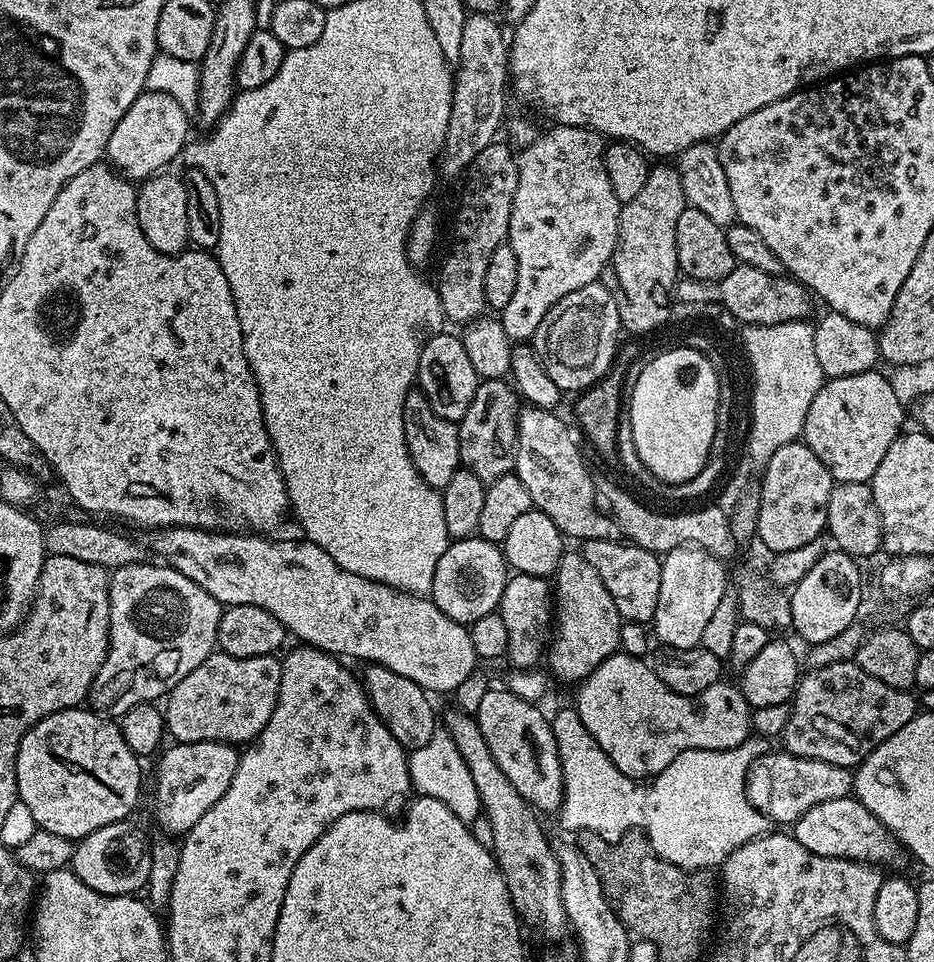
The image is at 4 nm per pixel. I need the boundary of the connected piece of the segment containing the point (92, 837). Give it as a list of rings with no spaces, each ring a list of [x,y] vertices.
[[[119,820],[75,841],[70,869],[98,894],[131,896],[139,893],[147,885],[151,857],[150,840],[144,837],[143,830],[135,828],[128,820]]]

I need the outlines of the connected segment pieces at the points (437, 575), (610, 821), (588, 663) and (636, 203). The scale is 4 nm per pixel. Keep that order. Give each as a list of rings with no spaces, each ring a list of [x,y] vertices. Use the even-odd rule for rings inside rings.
[[[479,536],[451,541],[434,570],[430,598],[447,617],[471,626],[478,618],[497,611],[507,577],[508,567],[499,545]]]
[[[568,706],[557,716],[551,717],[554,738],[558,742],[558,758],[562,762],[564,775],[564,800],[560,803],[558,819],[564,828],[577,830],[585,828],[603,839],[615,841],[624,832],[641,829],[648,837],[657,856],[669,865],[677,864],[680,870],[712,870],[723,865],[724,859],[738,846],[759,836],[767,836],[770,821],[757,805],[753,804],[746,791],[746,781],[752,763],[769,751],[765,737],[753,735],[730,750],[686,750],[666,766],[650,782],[637,782],[622,774],[600,749],[598,742],[582,726],[575,707]]]
[[[565,551],[554,573],[554,635],[546,652],[547,671],[560,680],[585,680],[606,658],[616,655],[621,623],[618,606],[614,606],[614,598],[602,586],[594,566],[579,551]]]
[[[668,162],[649,167],[648,177],[634,198],[620,205],[620,225],[606,283],[618,302],[621,325],[632,332],[652,332],[668,320],[680,267],[676,249],[678,218],[686,206],[680,174]]]

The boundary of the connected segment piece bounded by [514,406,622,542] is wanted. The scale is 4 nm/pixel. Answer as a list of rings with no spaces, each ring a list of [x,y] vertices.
[[[524,406],[516,422],[516,466],[514,474],[530,490],[532,507],[546,514],[565,537],[585,540],[620,540],[621,532],[611,517],[596,507],[594,476],[584,465],[584,456],[568,429],[568,424],[555,411]]]

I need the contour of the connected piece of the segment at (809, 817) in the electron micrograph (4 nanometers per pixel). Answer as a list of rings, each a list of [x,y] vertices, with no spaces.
[[[852,796],[838,798],[834,802],[822,802],[806,810],[806,814],[802,814],[802,818],[795,822],[794,835],[798,842],[802,842],[802,846],[806,846],[806,850],[819,856],[859,860],[862,864],[873,866],[892,864],[902,853],[900,841]]]

